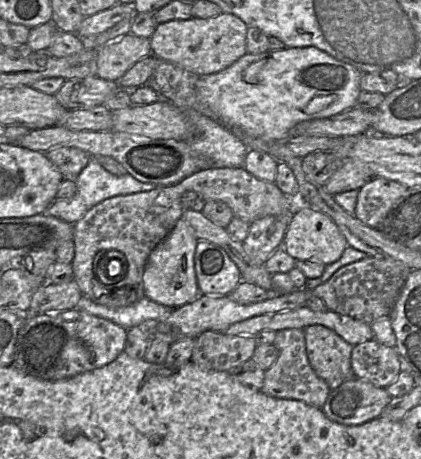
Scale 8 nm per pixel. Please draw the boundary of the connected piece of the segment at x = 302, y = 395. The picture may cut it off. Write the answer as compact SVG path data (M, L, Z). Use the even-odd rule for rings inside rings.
M292 328L278 331L273 344L278 349L279 356L276 362L265 371L264 385L260 391L268 396L299 400L310 406L322 408L330 393L330 388L309 363L304 329Z

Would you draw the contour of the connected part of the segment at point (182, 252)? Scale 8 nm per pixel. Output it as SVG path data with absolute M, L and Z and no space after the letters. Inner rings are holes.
M180 218L168 236L152 250L147 260L143 287L148 299L175 309L199 296L194 262L198 241L188 224Z

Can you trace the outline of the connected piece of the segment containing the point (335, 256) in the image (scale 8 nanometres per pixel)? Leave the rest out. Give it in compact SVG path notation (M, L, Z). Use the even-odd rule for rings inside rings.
M297 204L282 244L290 256L295 260L318 261L327 266L337 261L347 246L345 237L328 215L313 207Z

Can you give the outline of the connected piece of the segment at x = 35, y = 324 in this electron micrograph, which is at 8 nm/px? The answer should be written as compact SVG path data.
M77 308L55 313L30 315L18 332L14 361L10 366L41 380L57 381L101 368L114 361L124 351L127 329L110 320L100 318Z

